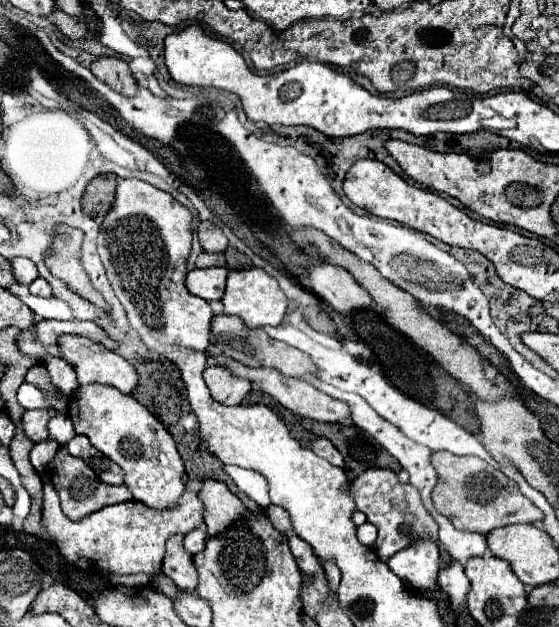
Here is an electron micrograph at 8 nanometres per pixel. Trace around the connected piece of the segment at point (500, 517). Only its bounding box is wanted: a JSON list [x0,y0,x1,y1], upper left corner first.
[431,451,543,533]

